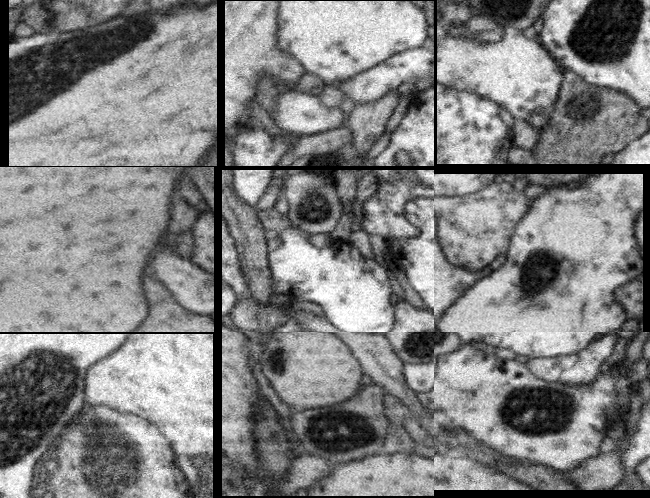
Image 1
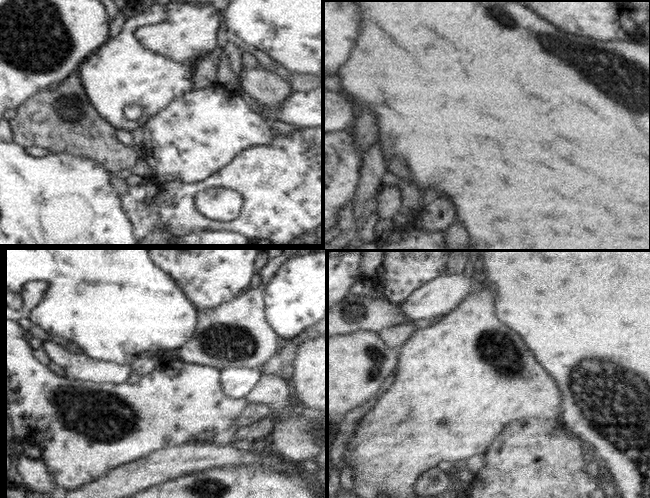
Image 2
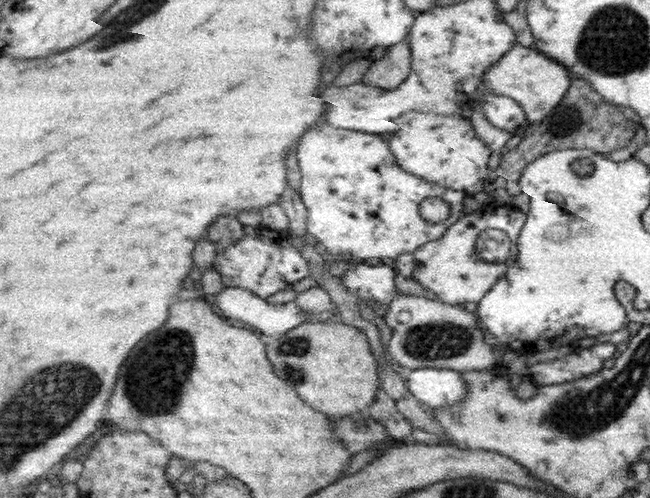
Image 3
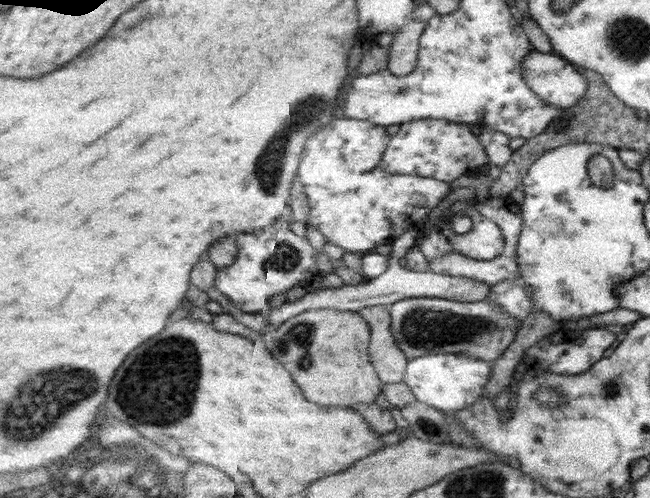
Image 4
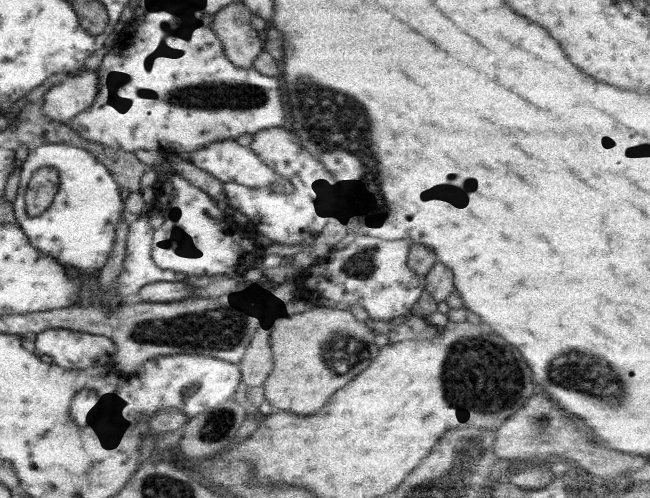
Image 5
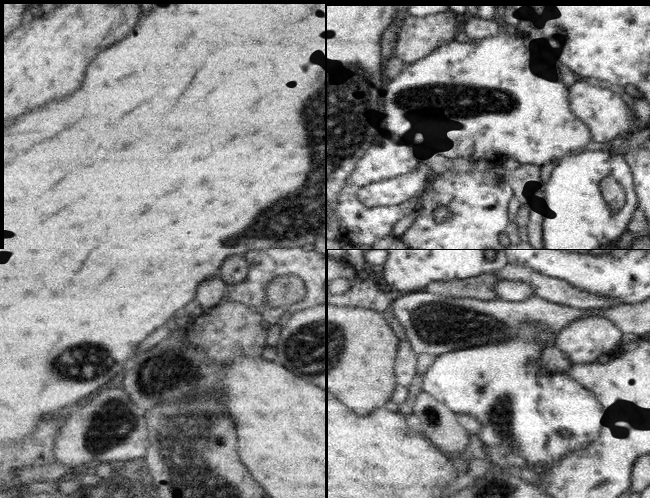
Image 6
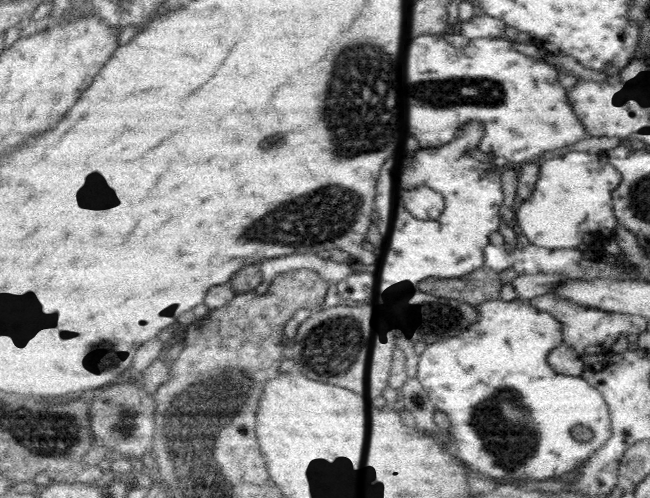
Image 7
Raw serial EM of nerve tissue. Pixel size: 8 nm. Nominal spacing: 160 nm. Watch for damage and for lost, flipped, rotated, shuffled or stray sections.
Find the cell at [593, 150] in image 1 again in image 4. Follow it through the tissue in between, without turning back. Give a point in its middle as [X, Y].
[602, 119]

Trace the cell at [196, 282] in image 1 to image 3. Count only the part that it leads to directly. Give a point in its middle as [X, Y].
[275, 321]

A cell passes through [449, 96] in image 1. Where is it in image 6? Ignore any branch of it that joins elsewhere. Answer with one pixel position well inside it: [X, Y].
[394, 192]

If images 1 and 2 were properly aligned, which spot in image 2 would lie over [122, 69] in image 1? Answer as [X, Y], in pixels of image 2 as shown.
[533, 70]

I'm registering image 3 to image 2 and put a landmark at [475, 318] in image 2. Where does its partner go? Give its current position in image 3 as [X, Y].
[184, 318]

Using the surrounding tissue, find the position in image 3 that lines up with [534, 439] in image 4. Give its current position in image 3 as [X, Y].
[539, 448]

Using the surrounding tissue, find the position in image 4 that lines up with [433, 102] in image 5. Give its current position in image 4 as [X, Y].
[215, 108]

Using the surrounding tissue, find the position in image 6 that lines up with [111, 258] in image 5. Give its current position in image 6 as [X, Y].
[540, 258]

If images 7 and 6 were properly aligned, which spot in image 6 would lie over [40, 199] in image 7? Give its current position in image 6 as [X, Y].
[39, 203]

